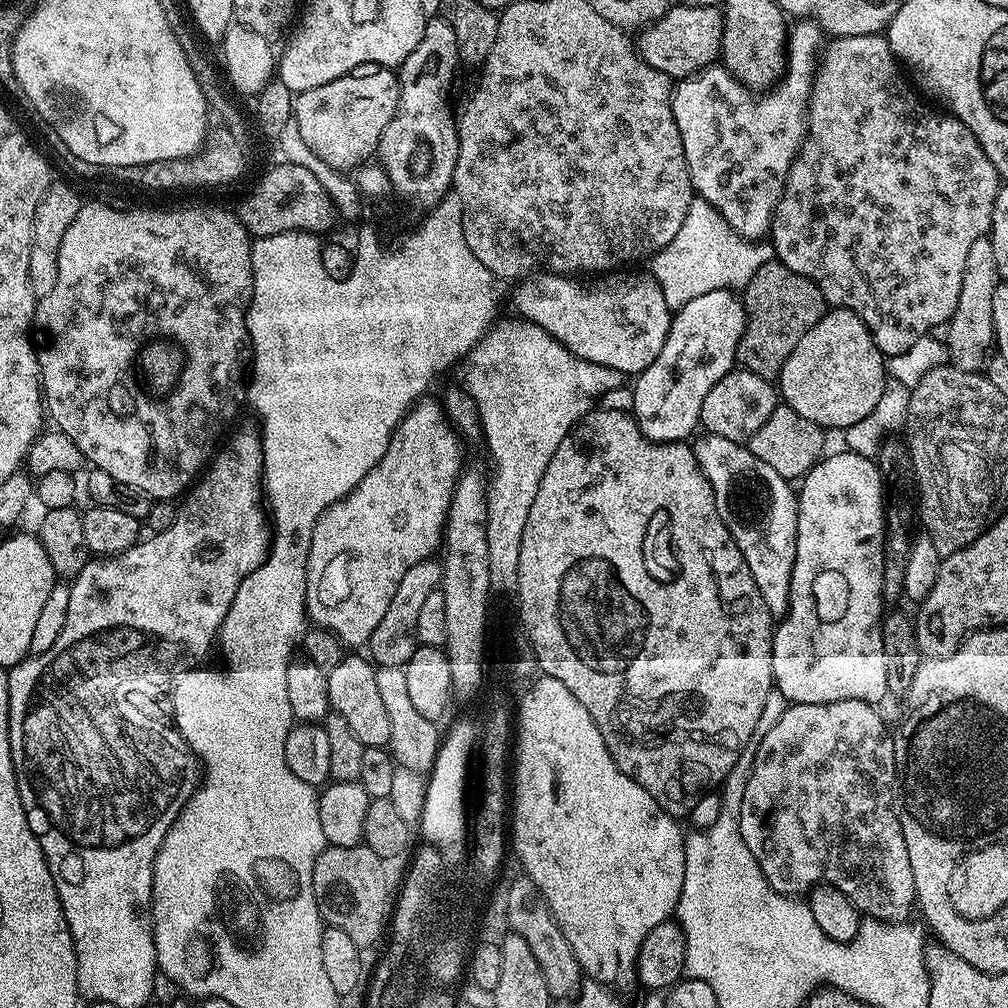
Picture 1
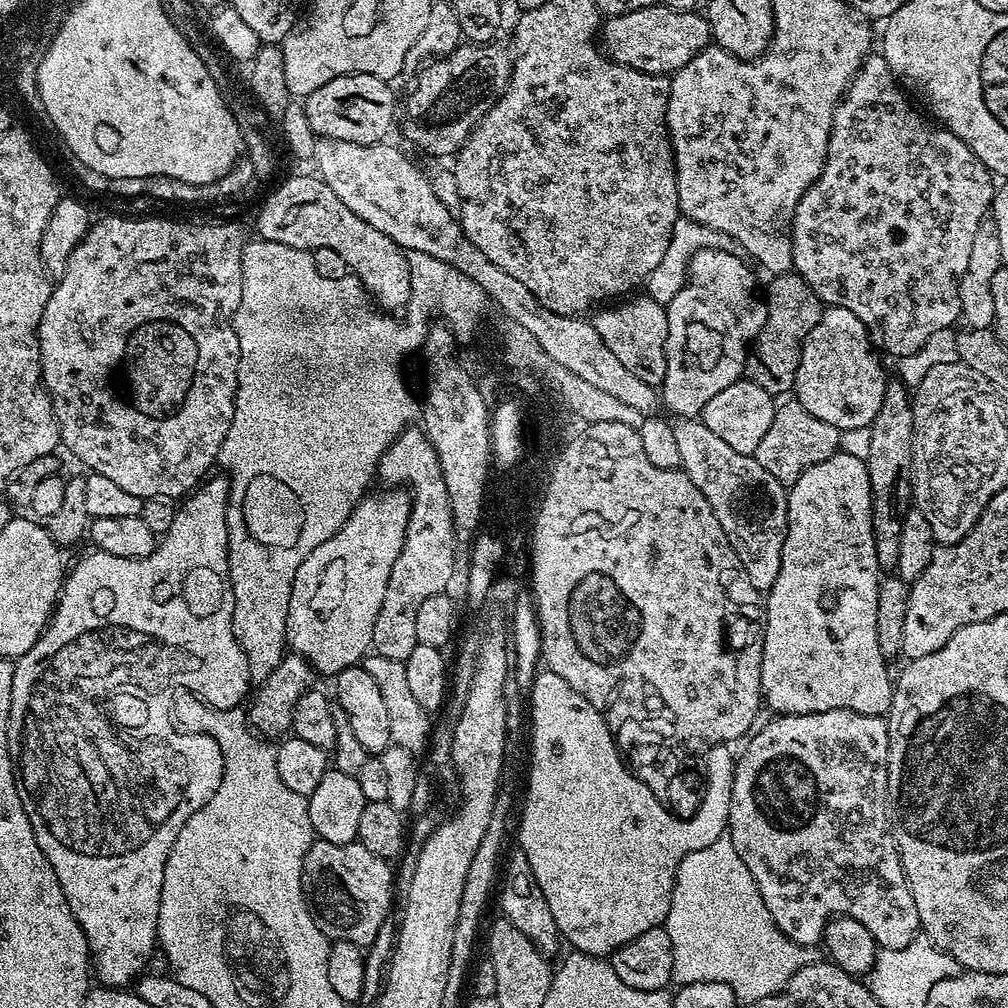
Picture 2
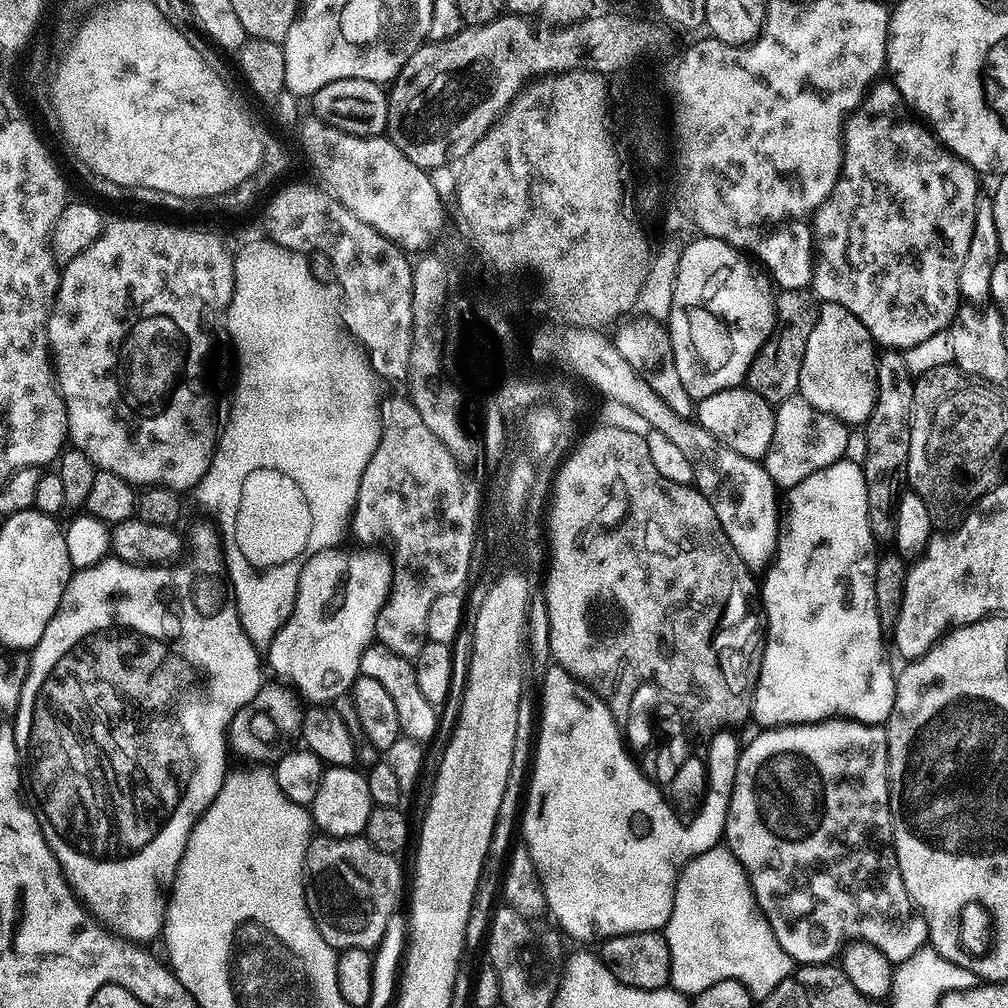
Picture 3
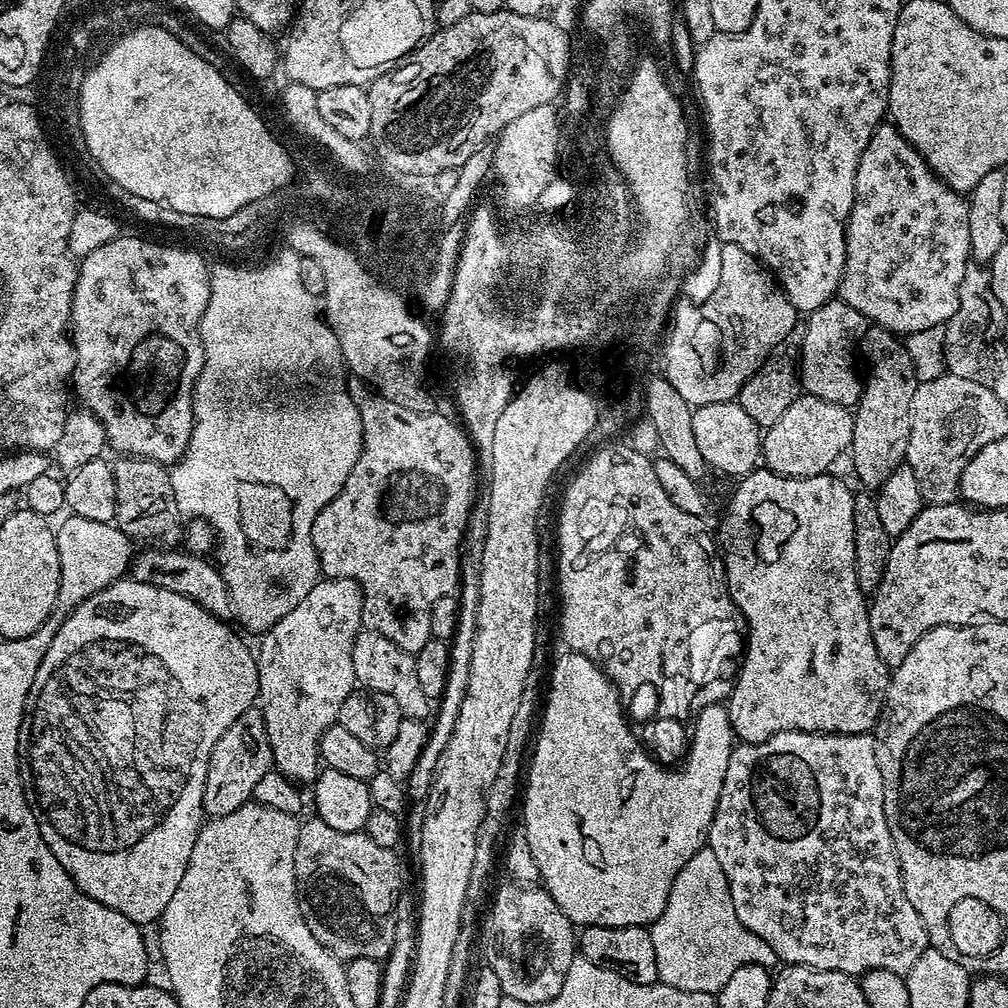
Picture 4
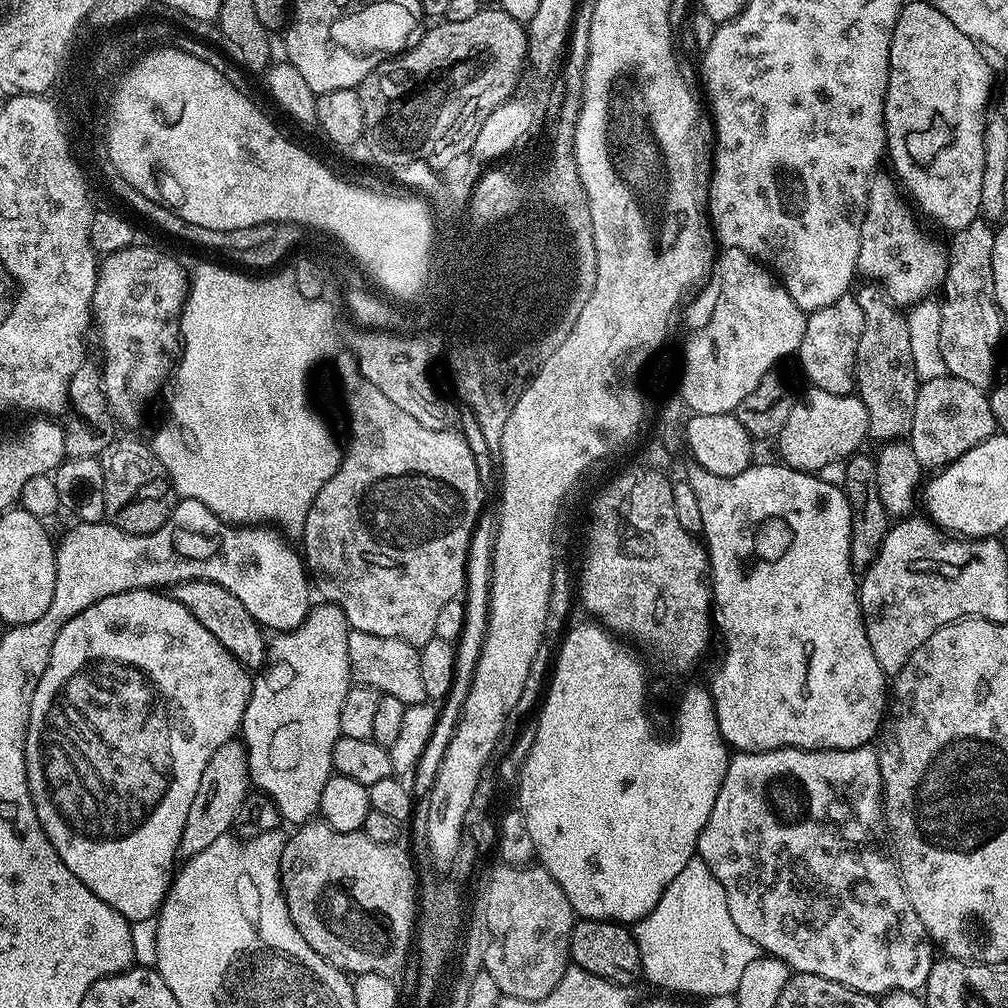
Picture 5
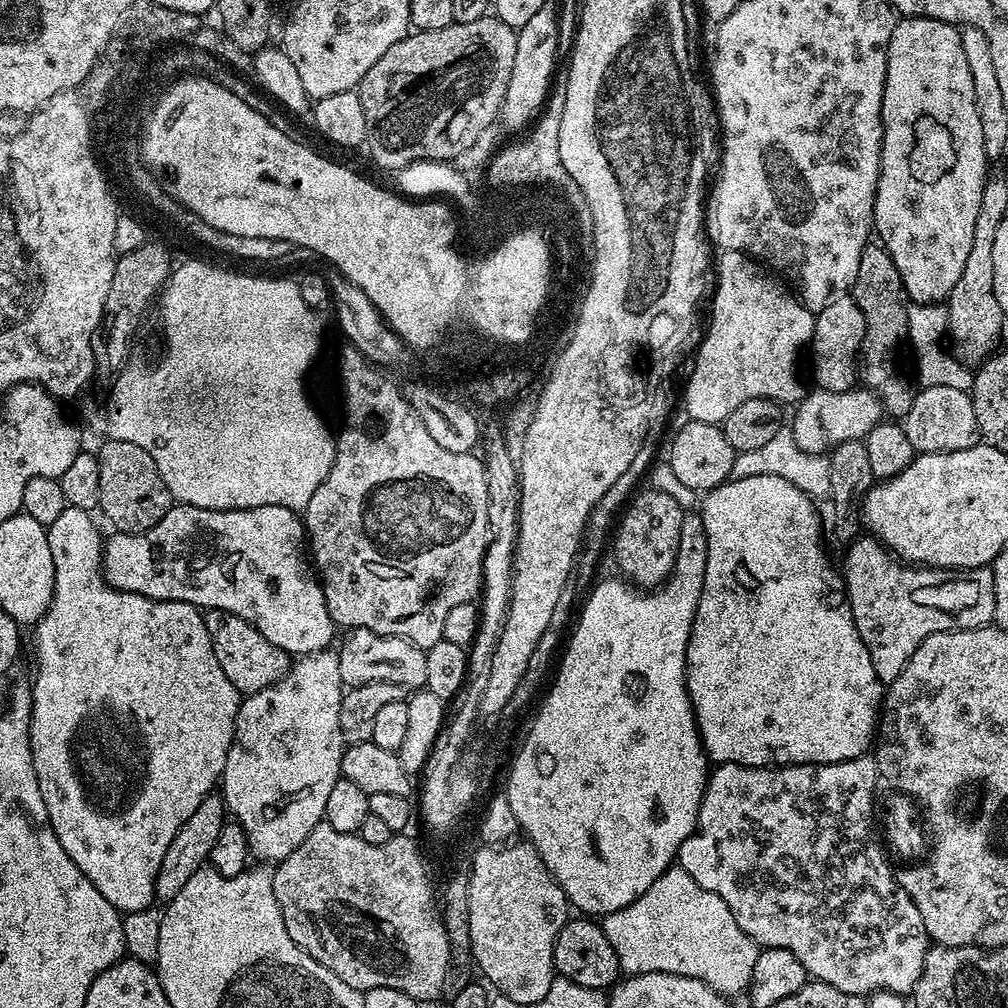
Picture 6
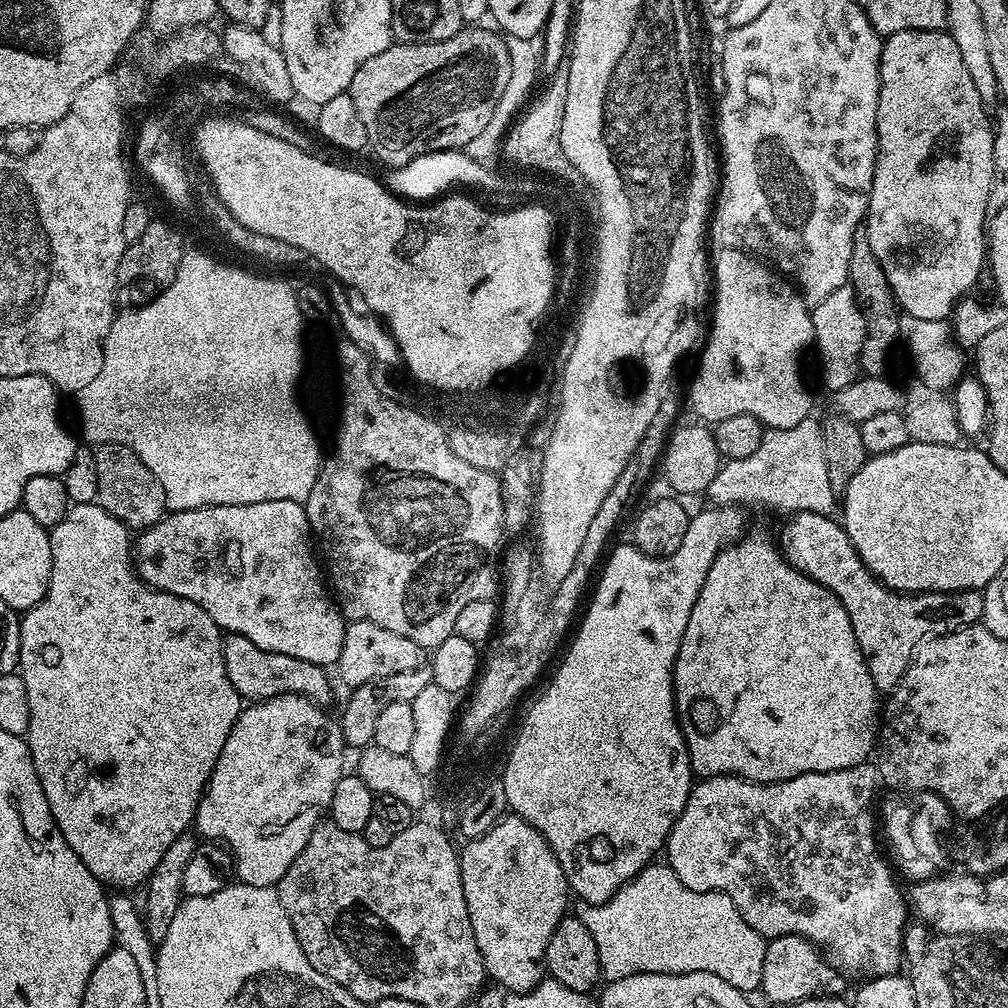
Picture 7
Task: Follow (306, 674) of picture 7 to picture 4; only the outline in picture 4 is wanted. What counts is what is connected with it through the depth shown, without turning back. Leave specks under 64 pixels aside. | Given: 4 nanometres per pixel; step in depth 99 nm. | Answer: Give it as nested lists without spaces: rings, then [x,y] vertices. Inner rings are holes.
[[[144,546],[135,553],[130,565],[130,576],[133,580],[141,580],[147,584],[153,584],[166,590],[174,590],[174,594],[182,594],[198,606],[202,606],[210,614],[224,618],[232,611],[232,599],[228,593],[228,587],[224,581],[219,567],[211,564],[203,555],[176,548],[152,548],[156,546]]]

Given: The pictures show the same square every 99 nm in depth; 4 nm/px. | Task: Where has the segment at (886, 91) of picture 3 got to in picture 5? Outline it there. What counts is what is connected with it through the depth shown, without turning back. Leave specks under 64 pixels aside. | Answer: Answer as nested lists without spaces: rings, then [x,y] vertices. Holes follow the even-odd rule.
[[[888,176],[872,177],[856,267],[865,281],[881,285],[898,306],[911,306],[941,291],[948,273],[948,253],[945,245],[931,240],[920,229],[921,221],[914,215],[897,181]]]

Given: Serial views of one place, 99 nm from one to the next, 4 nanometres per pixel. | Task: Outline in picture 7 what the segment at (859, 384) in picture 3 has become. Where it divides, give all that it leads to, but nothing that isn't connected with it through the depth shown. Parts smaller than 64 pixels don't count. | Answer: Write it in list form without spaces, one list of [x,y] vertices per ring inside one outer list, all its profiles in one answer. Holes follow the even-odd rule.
[[[851,283],[843,284],[834,294],[822,298],[811,309],[814,349],[820,355],[820,376],[832,394],[841,392],[861,375],[860,351],[866,338],[866,322],[856,303]]]

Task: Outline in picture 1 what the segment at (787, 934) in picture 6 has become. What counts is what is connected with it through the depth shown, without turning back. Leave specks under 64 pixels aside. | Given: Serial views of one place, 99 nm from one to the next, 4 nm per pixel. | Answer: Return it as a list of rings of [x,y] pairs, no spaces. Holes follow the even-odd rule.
[[[843,700],[829,704],[788,704],[782,718],[778,718],[778,722],[774,722],[774,726],[770,726],[770,730],[766,730],[764,737],[756,744],[750,778],[746,782],[746,794],[742,794],[740,830],[750,854],[754,854],[754,862],[758,862],[766,882],[770,882],[770,886],[778,894],[800,898],[811,892],[817,884],[829,884],[842,890],[842,894],[846,894],[846,898],[850,898],[852,905],[865,917],[885,922],[904,922],[914,912],[916,904],[914,870],[910,870],[910,853],[906,851],[906,838],[902,838],[900,818],[894,807],[894,789],[898,784],[894,736],[890,728],[888,732],[883,718],[876,711],[873,705],[861,700]]]

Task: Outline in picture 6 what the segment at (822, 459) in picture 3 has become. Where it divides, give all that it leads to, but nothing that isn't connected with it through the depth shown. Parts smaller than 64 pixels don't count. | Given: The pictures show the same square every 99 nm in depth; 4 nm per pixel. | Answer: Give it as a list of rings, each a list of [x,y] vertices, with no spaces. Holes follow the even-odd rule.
[[[857,386],[845,392],[816,388],[795,405],[790,429],[794,442],[810,455],[831,453],[842,442],[864,440],[869,430],[885,415],[884,405],[869,388]]]

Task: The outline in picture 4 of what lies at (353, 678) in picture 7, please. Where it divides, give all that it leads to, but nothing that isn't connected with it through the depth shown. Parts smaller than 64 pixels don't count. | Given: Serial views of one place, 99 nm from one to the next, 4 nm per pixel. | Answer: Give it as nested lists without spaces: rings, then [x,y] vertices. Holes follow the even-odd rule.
[[[361,630],[356,633],[354,638],[352,657],[357,681],[365,684],[363,687],[369,693],[390,694],[390,698],[394,698],[394,702],[398,702],[401,717],[424,722],[433,715],[434,704],[433,701],[426,698],[426,693],[423,692],[422,686],[418,682],[416,658],[413,653],[402,650],[397,644],[390,642],[390,638],[382,638],[382,634]]]

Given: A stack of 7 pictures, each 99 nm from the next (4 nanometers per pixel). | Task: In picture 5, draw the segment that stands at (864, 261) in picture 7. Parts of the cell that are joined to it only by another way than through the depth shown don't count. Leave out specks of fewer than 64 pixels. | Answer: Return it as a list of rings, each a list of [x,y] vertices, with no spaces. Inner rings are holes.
[[[875,282],[861,283],[854,295],[862,306],[862,338],[856,351],[855,395],[866,406],[868,434],[876,442],[907,437],[912,431],[914,406],[920,384],[914,370],[914,354],[910,354],[910,326],[907,315]]]

